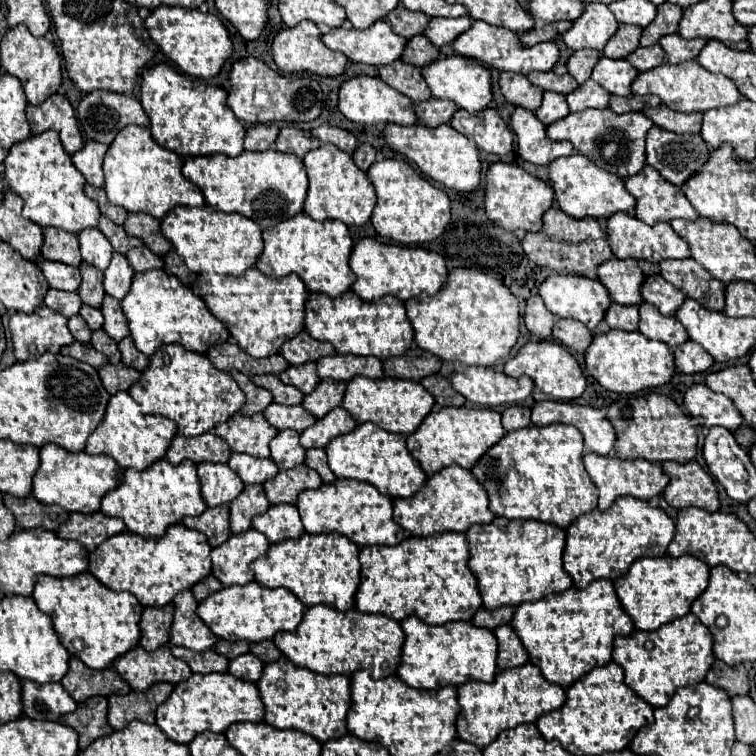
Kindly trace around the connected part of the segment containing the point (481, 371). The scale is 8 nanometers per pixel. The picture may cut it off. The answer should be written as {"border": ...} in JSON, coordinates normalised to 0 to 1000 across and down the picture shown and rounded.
{"border":[[[622,484],[614,492],[598,497],[598,511],[622,532],[632,537],[685,534],[706,516],[706,505],[698,497],[675,500],[653,487]]]}

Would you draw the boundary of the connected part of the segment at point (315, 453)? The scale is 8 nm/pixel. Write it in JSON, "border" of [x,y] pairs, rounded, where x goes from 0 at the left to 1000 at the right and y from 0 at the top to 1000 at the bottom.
{"border":[[[407,595],[405,598],[405,616],[410,616],[413,622],[418,622],[431,640],[439,640],[444,635],[444,630],[439,627],[439,622],[434,619],[431,595]]]}

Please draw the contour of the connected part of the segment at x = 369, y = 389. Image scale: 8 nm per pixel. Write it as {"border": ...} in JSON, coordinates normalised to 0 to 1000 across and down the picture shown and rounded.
{"border":[[[474,497],[460,505],[452,537],[463,545],[463,550],[474,561],[495,558],[513,571],[542,577],[558,561],[563,548],[569,548],[569,542],[574,537],[574,524],[569,519],[563,519],[556,505],[516,503],[516,500],[489,503],[484,497]]]}

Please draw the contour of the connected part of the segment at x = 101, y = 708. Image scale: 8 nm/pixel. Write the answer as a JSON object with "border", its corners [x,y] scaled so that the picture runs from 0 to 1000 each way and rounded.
{"border":[[[124,921],[103,931],[103,939],[98,944],[82,947],[79,955],[98,963],[106,971],[106,992],[114,992],[124,979],[151,968],[151,963],[140,952],[140,944],[143,944],[143,926],[138,921]]]}

